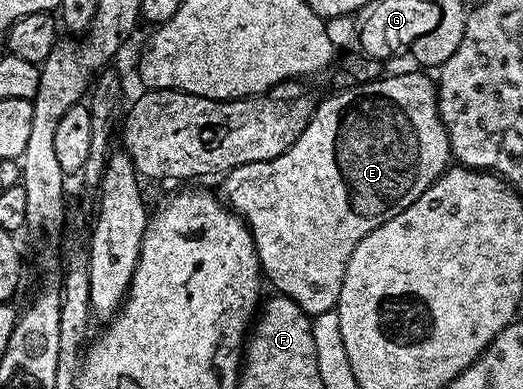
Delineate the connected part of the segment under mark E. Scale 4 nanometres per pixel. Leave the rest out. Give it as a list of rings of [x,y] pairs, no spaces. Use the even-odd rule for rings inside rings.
[[[417,73],[421,74],[397,74],[394,78],[382,76],[371,82],[353,84],[350,85],[350,90],[341,90],[338,94],[323,99],[322,102],[318,101],[307,128],[303,128],[299,140],[295,140],[295,144],[291,144],[291,148],[286,154],[272,158],[269,162],[243,164],[224,175],[225,183],[222,184],[220,193],[229,209],[235,214],[240,214],[245,225],[249,227],[268,285],[270,282],[277,289],[274,291],[278,295],[295,300],[295,304],[299,304],[299,308],[303,308],[303,312],[307,315],[314,316],[336,311],[339,292],[343,288],[343,276],[347,272],[347,260],[351,260],[351,252],[355,252],[359,240],[363,240],[363,236],[375,232],[375,228],[382,226],[389,218],[399,216],[399,212],[403,212],[411,203],[419,200],[421,193],[440,174],[444,174],[450,165],[449,137],[437,107],[437,87],[434,79],[425,75],[428,73]]]

